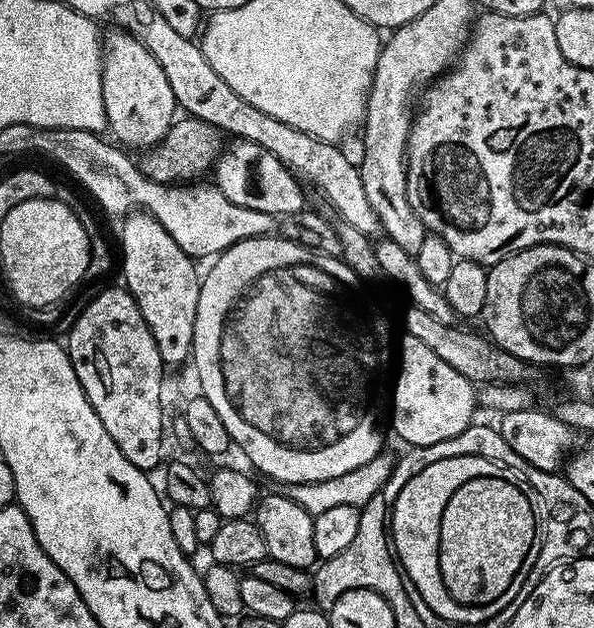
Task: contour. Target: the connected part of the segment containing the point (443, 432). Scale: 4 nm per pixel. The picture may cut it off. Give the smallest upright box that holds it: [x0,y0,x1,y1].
[389,333,477,445]

